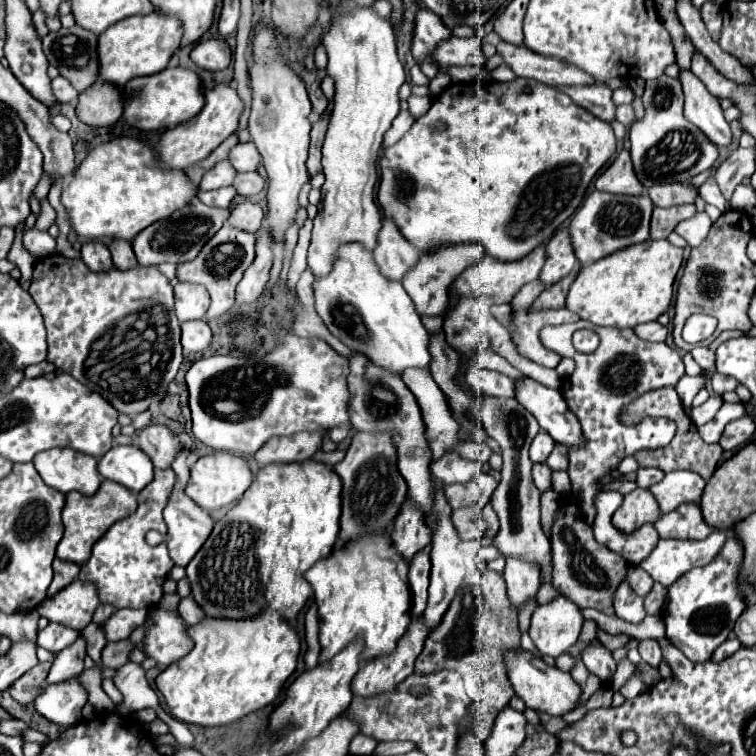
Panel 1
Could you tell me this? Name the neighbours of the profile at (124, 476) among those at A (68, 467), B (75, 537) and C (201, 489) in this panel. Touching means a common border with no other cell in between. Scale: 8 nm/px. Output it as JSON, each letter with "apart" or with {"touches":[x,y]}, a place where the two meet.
{"A":{"touches":[98,469]},"B":{"touches":[120,484]},"C":"apart"}

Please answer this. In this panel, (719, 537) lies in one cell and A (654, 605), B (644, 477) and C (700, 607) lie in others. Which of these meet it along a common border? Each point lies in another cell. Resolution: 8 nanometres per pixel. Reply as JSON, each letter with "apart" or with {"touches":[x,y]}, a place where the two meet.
{"A":{"touches":[661,583]},"B":"apart","C":{"touches":[706,563]}}

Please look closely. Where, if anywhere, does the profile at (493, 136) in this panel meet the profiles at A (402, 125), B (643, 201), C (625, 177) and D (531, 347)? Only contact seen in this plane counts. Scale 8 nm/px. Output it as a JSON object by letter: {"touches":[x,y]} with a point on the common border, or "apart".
{"A":{"touches":[401,136]},"B":{"touches":[578,207]},"C":{"touches":[613,156]},"D":"apart"}

